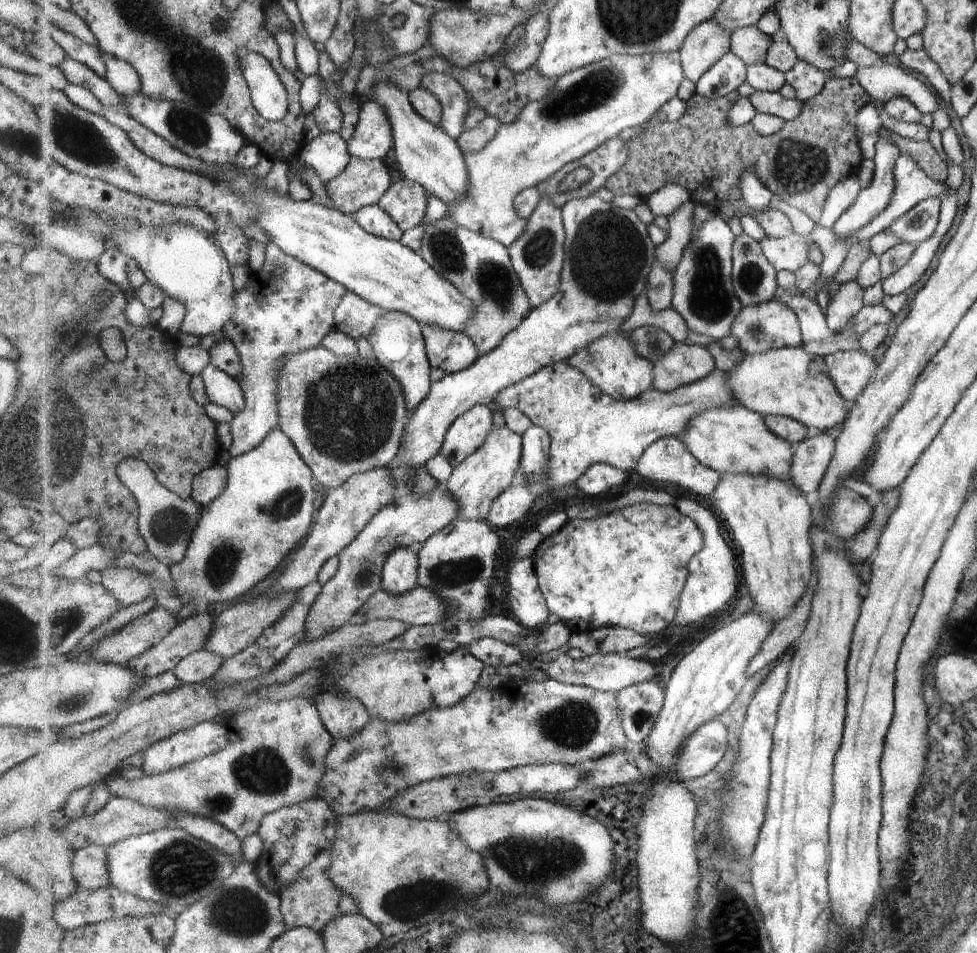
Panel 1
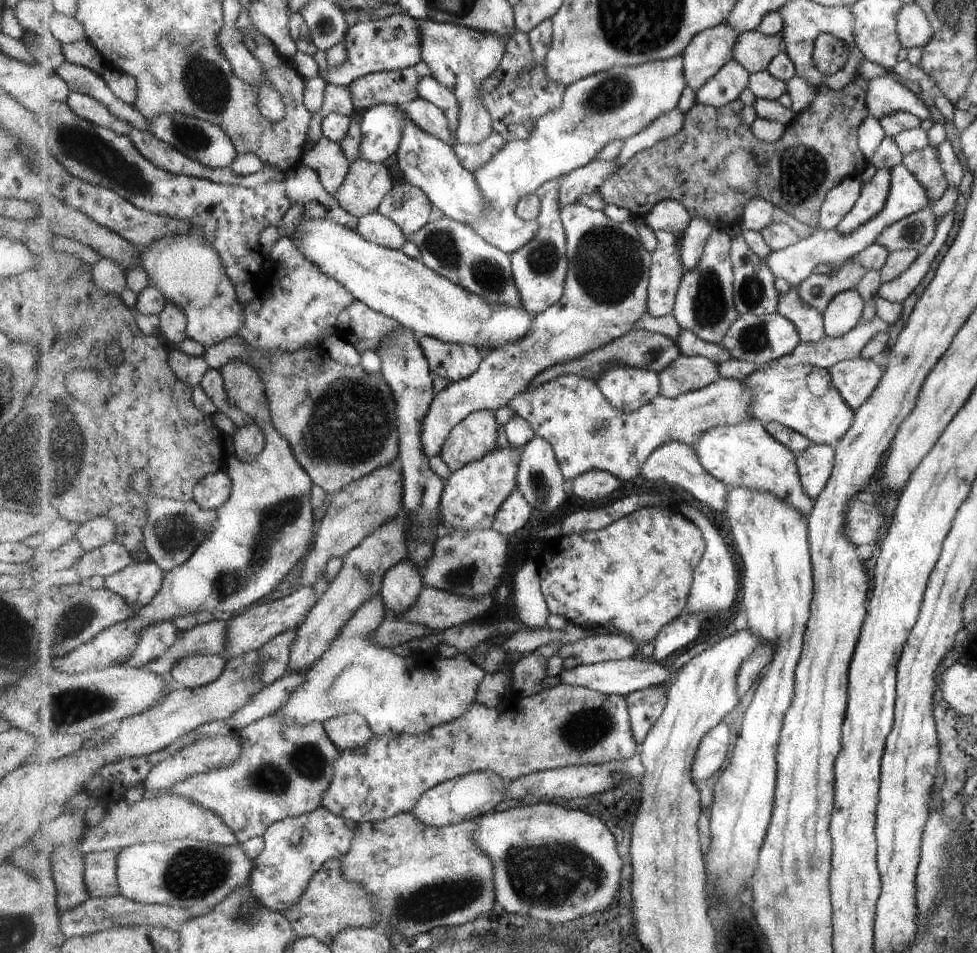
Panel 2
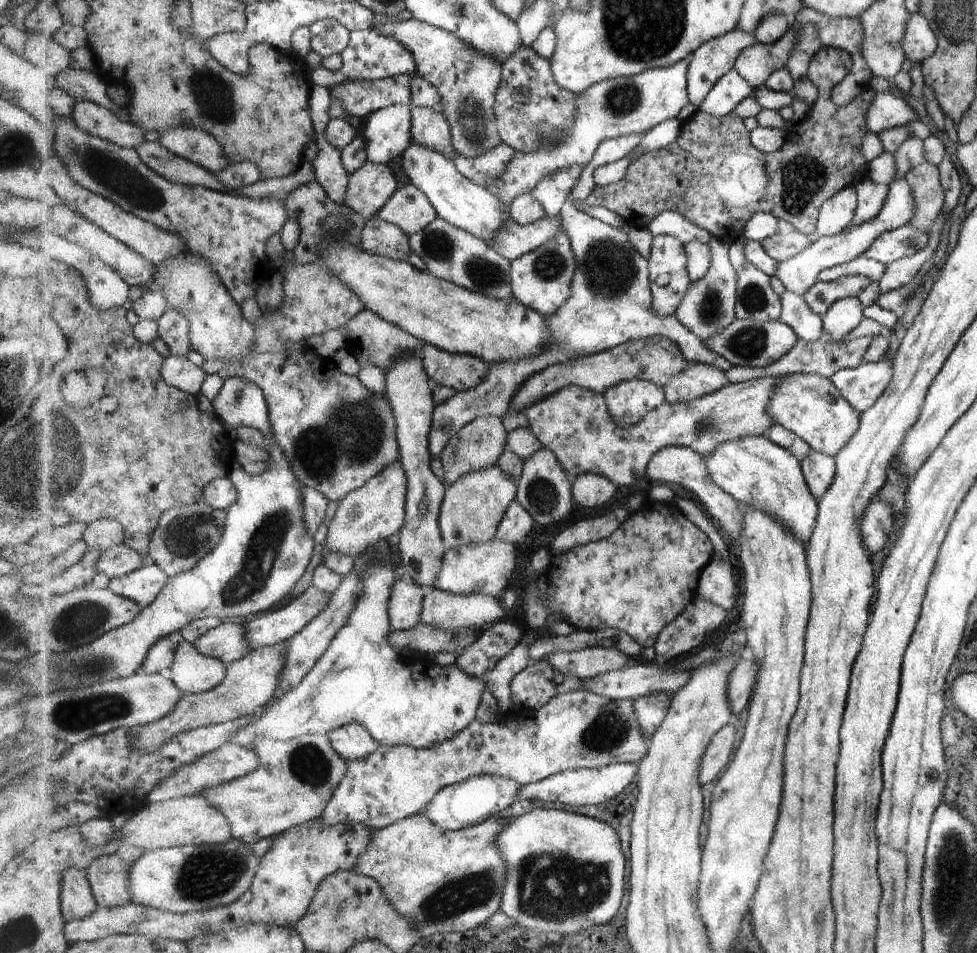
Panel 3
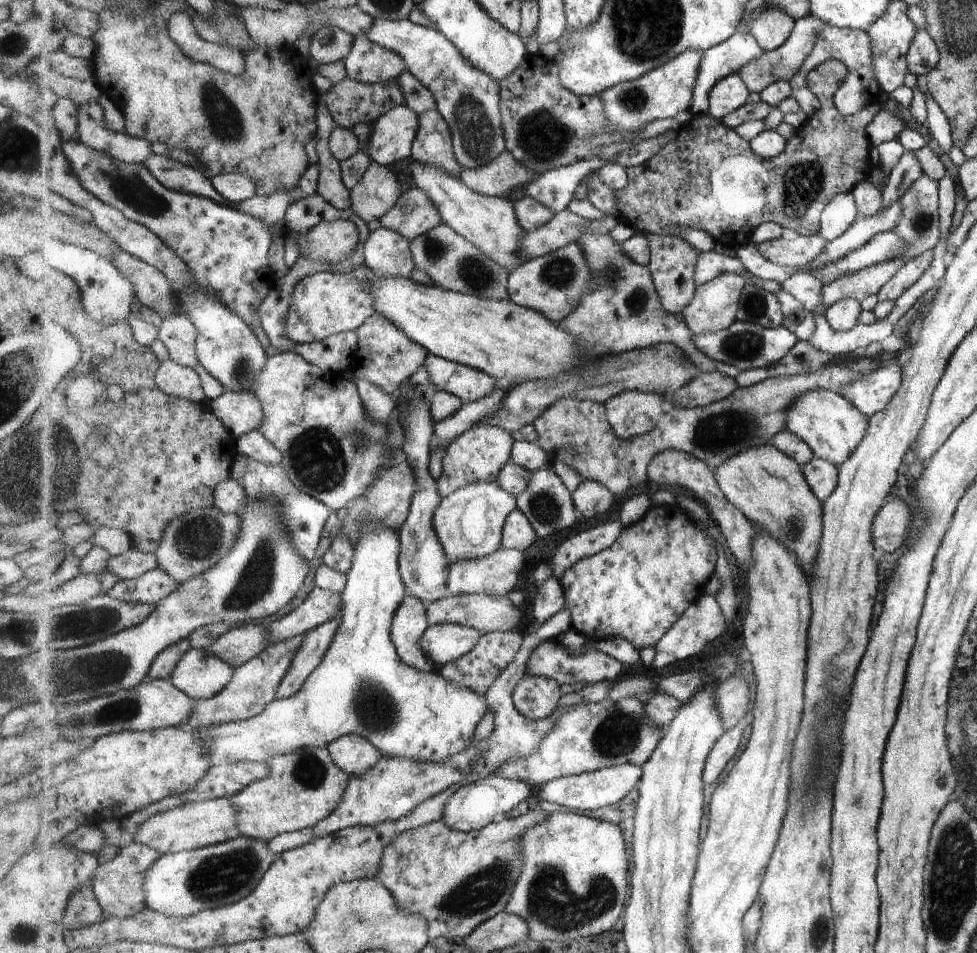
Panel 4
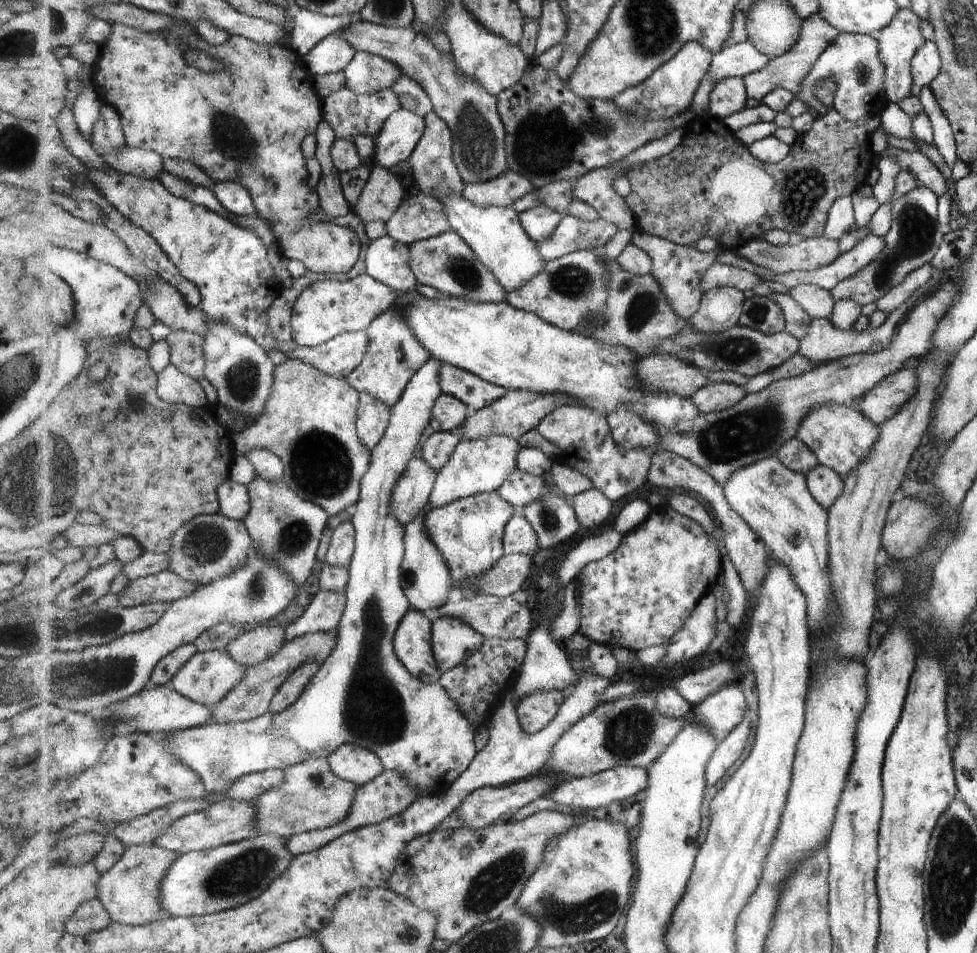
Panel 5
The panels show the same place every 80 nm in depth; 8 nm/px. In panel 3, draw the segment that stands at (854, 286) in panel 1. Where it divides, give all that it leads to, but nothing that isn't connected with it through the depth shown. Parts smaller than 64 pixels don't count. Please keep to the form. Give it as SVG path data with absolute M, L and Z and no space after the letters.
M846 296L831 303L831 308L823 317L824 329L835 340L841 340L855 328L862 316L862 306L857 297Z

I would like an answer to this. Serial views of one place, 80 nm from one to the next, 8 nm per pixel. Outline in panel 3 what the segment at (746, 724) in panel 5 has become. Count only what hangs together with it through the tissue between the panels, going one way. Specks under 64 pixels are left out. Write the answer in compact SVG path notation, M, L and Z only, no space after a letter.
M732 721L715 734L707 749L700 770L700 781L703 784L719 780L719 774L727 768L731 752L735 750L735 742L737 742L737 727Z

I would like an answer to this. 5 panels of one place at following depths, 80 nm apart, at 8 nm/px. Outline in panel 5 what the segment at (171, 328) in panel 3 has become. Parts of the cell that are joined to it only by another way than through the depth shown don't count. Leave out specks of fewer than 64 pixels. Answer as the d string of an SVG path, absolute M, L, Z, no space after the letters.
M171 329L165 338L170 348L170 360L180 372L195 378L197 382L206 378L203 340L203 336L191 330Z

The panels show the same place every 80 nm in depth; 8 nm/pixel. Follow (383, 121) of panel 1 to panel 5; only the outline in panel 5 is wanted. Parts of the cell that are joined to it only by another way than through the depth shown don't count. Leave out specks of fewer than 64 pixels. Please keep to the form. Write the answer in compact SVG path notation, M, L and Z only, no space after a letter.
M402 107L391 114L379 130L374 141L373 160L385 169L410 161L423 134L426 134L425 118Z

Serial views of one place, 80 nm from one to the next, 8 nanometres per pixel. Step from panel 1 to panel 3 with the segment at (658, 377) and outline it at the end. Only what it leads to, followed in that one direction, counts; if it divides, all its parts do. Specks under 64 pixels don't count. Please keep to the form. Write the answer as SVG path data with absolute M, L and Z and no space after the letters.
M703 363L693 364L685 372L672 378L664 388L666 400L670 403L689 403L731 384L719 367Z

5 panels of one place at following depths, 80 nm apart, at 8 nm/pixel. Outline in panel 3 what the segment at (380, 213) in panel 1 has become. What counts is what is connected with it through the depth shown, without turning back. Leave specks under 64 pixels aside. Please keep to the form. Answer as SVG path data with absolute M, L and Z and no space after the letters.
M379 215L366 219L361 246L373 255L406 260L413 252L410 238L397 225L384 221Z

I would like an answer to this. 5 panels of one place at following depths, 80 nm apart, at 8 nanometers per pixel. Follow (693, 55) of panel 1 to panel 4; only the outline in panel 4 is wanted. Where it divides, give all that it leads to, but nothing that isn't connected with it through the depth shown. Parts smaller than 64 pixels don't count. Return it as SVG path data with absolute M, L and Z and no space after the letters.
M749 30L738 31L723 44L706 50L690 110L694 116L710 112L710 92L719 81L740 73L764 52Z

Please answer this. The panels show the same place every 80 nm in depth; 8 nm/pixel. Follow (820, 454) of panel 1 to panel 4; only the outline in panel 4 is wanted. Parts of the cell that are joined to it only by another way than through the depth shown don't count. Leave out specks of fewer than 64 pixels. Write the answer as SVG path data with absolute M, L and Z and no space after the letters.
M815 456L809 464L803 465L802 469L805 471L807 482L810 483L815 496L822 503L827 501L838 484L838 467Z

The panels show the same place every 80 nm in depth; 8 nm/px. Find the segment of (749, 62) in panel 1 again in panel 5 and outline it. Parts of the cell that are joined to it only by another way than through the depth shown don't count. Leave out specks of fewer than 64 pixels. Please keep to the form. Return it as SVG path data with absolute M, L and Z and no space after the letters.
M819 13L803 19L803 29L801 36L799 36L799 42L795 42L795 46L791 46L792 49L786 55L772 59L763 70L751 73L743 78L750 102L761 104L768 94L777 89L791 91L797 96L802 89L805 78L814 69L819 57L825 52L826 48L829 48L829 44L838 35L839 32L833 29L831 24Z

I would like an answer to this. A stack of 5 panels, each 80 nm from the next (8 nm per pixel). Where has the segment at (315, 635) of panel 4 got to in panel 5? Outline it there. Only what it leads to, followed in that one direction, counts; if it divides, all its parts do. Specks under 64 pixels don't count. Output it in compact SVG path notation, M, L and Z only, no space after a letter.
M304 663L285 681L281 690L274 696L270 706L270 712L273 714L282 713L290 706L296 704L303 691L310 684L311 679L319 672L319 665L315 663Z

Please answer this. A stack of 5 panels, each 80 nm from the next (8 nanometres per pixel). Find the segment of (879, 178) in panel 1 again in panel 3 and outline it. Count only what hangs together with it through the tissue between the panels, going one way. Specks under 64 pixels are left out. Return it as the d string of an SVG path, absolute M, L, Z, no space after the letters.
M867 177L855 181L851 186L856 194L856 207L849 225L858 225L878 213L887 196L888 186L876 184Z

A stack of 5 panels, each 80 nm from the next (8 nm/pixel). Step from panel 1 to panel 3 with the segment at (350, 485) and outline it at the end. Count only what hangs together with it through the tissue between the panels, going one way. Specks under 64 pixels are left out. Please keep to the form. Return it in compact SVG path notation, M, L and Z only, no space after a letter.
M400 460L387 466L365 486L351 491L338 504L335 516L327 528L323 555L339 551L355 558L376 542L396 539L406 521L407 493L408 478Z

